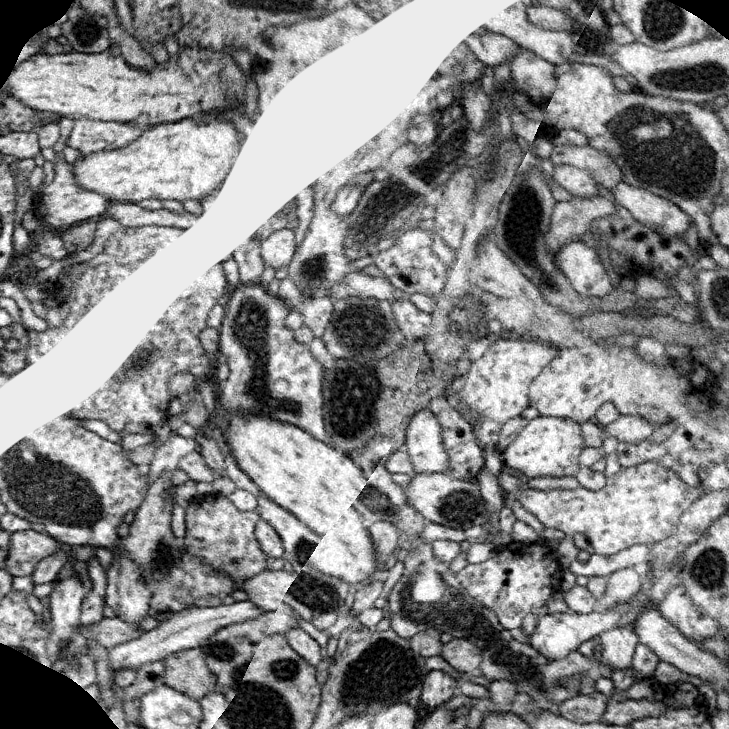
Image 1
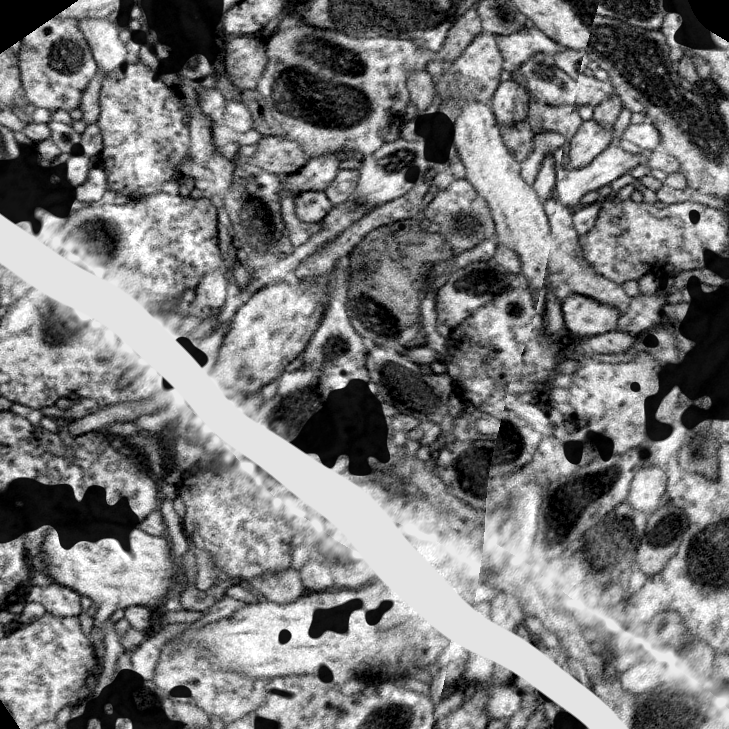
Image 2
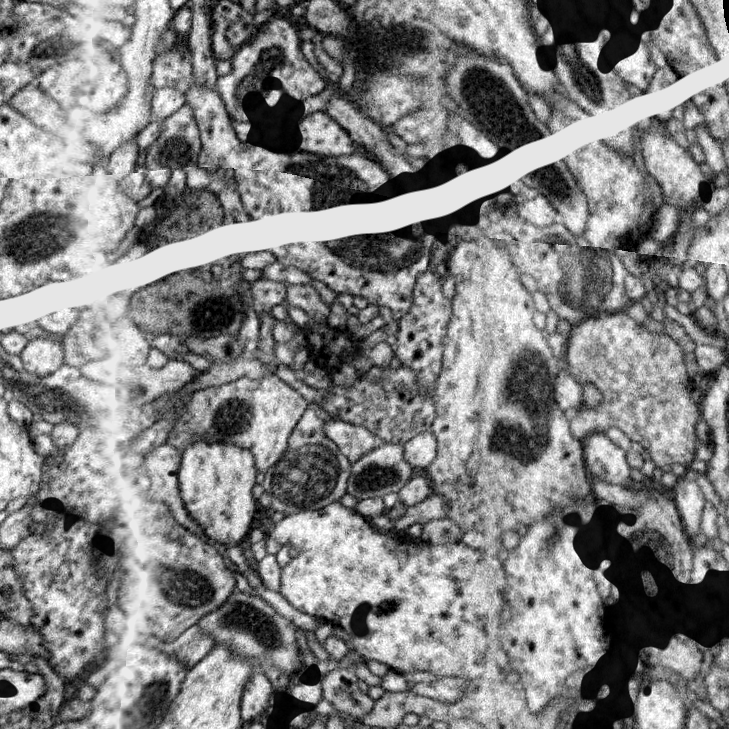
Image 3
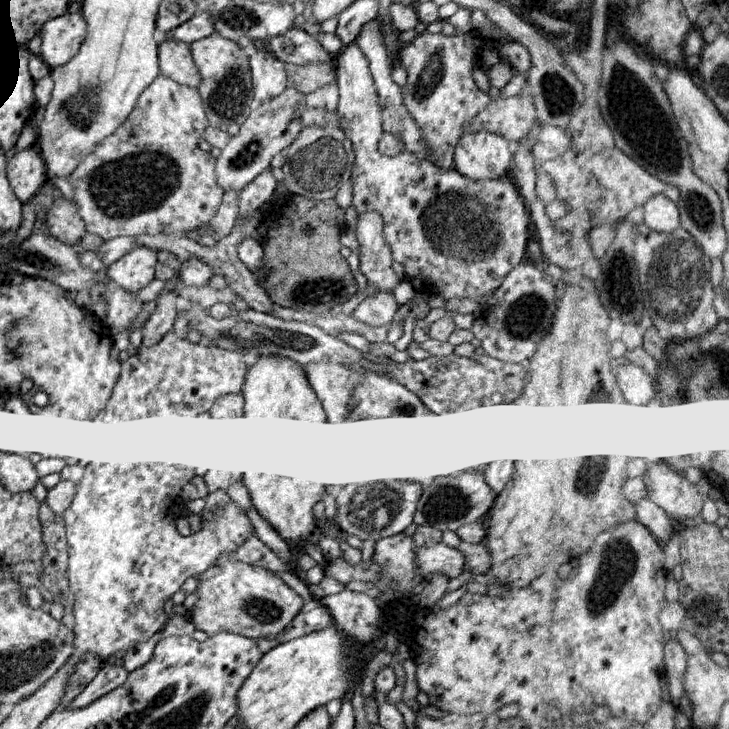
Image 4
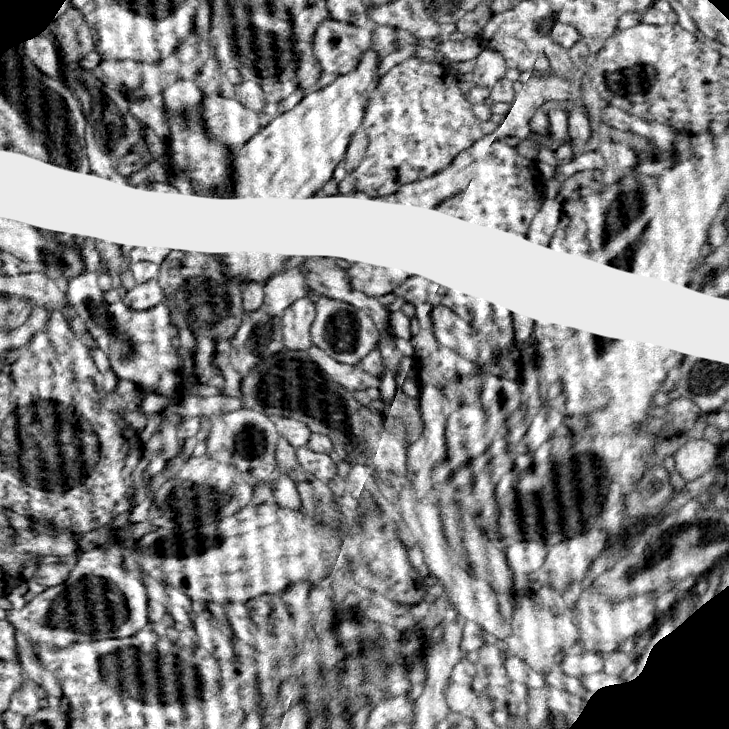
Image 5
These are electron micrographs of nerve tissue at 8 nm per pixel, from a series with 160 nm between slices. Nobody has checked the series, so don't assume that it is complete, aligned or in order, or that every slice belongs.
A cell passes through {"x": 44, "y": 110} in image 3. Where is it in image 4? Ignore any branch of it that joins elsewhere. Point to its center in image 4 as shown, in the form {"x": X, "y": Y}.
{"x": 177, "y": 63}

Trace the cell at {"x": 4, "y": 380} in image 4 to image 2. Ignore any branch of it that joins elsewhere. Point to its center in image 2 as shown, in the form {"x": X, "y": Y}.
{"x": 144, "y": 126}

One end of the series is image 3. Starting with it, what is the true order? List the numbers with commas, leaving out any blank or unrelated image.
3, 4, 2, 1, 5

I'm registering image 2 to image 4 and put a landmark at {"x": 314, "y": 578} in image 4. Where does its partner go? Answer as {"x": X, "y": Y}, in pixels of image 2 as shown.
{"x": 179, "y": 496}

